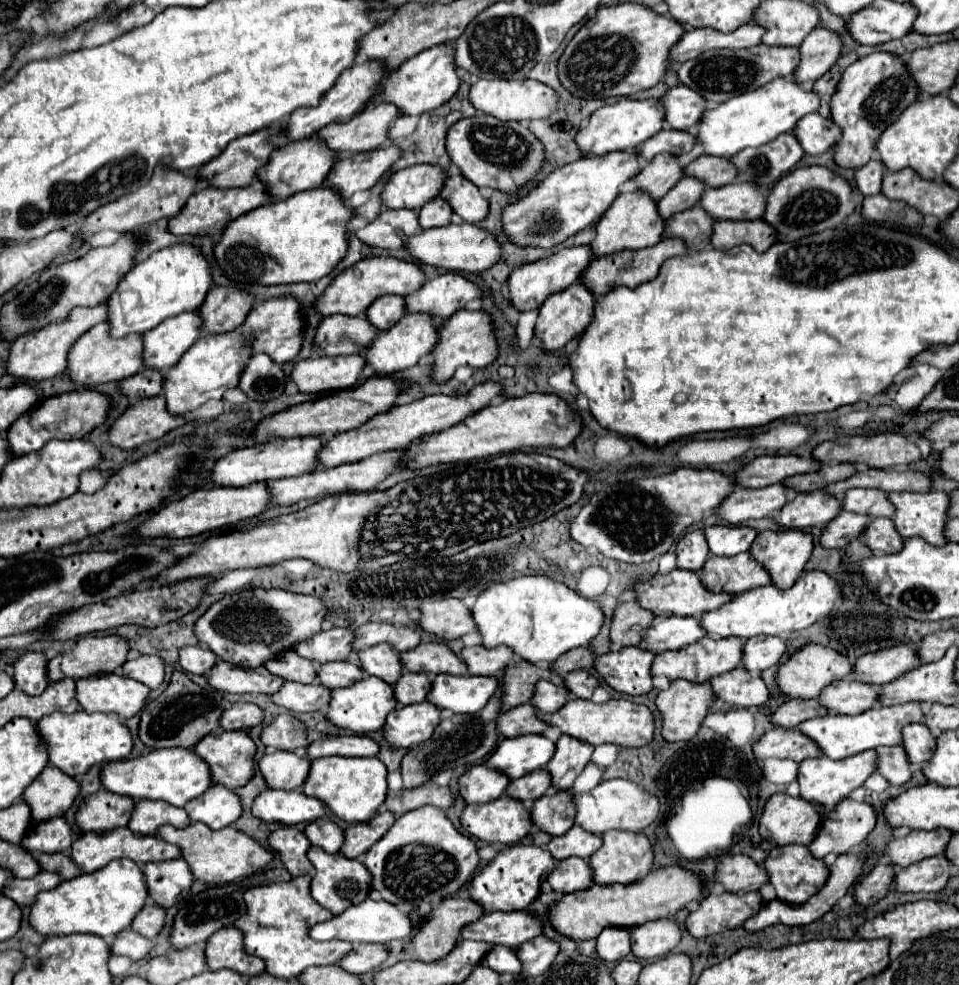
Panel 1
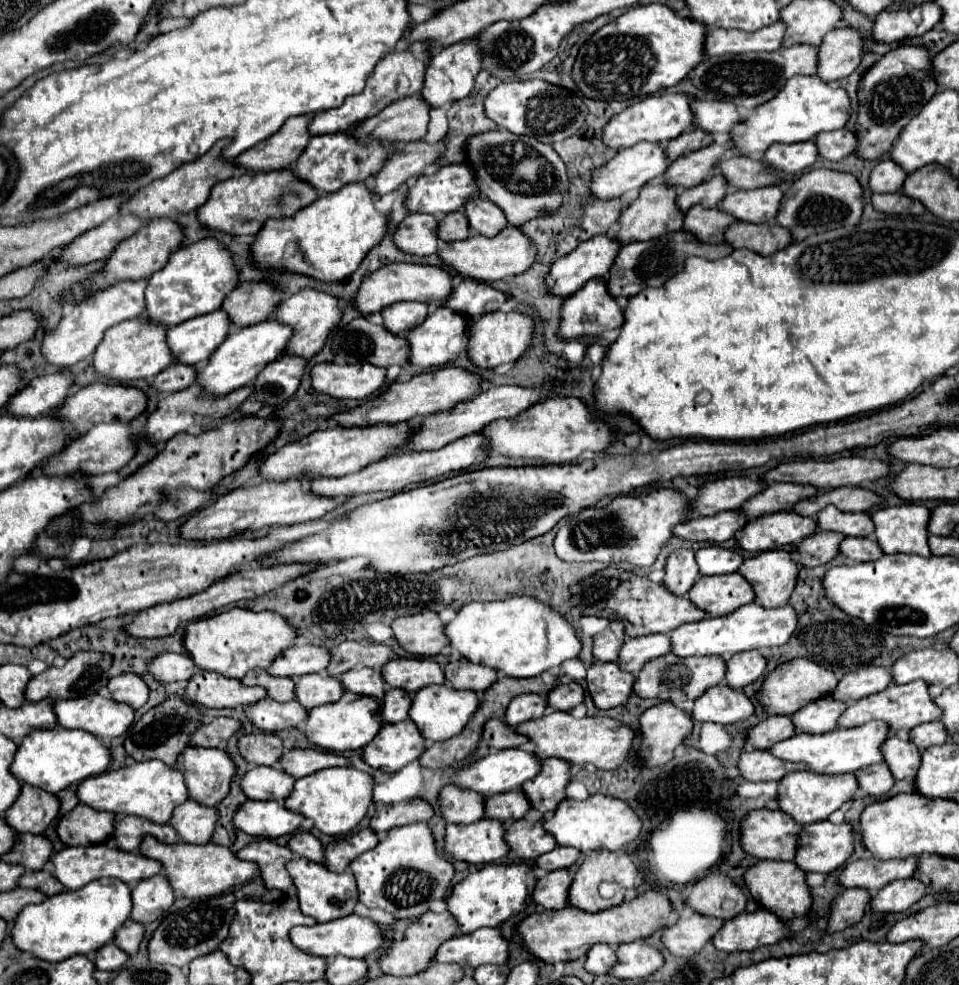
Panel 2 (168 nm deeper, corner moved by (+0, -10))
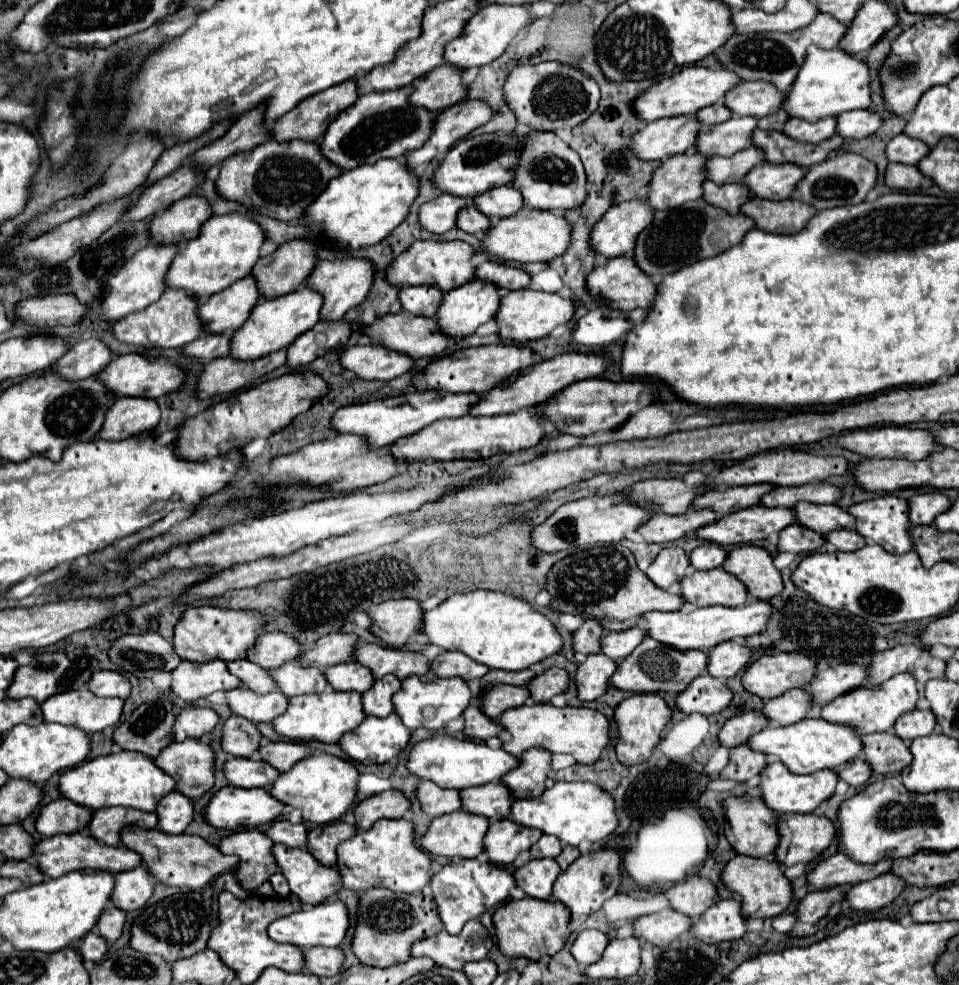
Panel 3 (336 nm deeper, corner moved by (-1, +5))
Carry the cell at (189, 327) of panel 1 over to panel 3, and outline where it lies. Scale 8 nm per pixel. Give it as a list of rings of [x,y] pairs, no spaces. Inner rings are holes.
[[[246,276],[238,282],[234,282],[232,286],[228,286],[222,292],[216,292],[214,296],[210,296],[206,302],[200,304],[200,318],[202,324],[206,328],[206,332],[210,334],[230,334],[234,328],[240,328],[246,322],[246,316],[250,316],[252,308],[258,304],[258,300],[262,298],[254,276]]]

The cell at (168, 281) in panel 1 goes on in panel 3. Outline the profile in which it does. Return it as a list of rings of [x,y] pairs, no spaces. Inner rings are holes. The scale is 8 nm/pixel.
[[[232,212],[226,216],[212,216],[204,222],[202,232],[198,238],[186,242],[180,246],[168,274],[166,274],[166,286],[168,288],[184,288],[192,292],[194,296],[206,300],[208,296],[220,292],[222,288],[228,288],[236,280],[248,276],[254,268],[254,264],[260,258],[260,250],[264,242],[268,240],[266,230],[256,224],[250,216]]]

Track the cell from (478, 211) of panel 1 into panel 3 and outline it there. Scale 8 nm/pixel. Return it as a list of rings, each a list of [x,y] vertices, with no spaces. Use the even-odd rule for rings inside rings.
[[[508,184],[476,196],[474,206],[490,218],[506,218],[518,212],[524,206],[524,200],[522,200],[522,194]]]

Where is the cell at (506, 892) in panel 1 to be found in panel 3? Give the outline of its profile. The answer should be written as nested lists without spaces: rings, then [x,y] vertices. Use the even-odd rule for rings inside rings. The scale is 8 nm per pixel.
[[[476,858],[460,860],[456,864],[446,864],[430,880],[430,888],[434,894],[436,908],[438,908],[438,916],[440,916],[444,930],[448,934],[458,934],[468,920],[474,920],[480,914],[484,914],[486,910],[506,902],[508,892],[514,886],[516,886],[516,882],[514,882],[514,876],[510,870],[488,864],[488,862],[482,864]]]

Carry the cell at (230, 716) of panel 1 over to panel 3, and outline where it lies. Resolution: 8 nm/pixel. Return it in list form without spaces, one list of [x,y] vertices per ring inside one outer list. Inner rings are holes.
[[[186,708],[176,716],[174,740],[182,742],[186,738],[200,738],[218,724],[218,716],[210,708]]]

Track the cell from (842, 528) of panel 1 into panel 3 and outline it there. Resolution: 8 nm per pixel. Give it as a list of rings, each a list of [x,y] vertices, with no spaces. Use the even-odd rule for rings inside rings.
[[[790,524],[780,532],[776,550],[778,552],[792,552],[792,554],[804,554],[814,552],[824,544],[824,536],[818,532],[810,532],[808,528],[802,528],[798,524]]]

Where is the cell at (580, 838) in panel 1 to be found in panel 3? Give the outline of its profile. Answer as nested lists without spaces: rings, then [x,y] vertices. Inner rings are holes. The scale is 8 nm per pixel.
[[[542,836],[530,848],[532,858],[556,858],[560,852],[562,852],[562,846],[560,846],[558,840],[554,840],[554,836]]]

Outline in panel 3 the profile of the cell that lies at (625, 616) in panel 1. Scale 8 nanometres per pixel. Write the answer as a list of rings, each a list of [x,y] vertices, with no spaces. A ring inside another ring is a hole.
[[[586,618],[584,624],[574,632],[572,650],[580,654],[596,654],[600,652],[600,638],[602,638],[600,624],[592,618]]]

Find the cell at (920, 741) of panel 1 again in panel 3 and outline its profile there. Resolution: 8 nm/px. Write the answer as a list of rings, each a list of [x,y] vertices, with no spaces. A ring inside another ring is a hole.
[[[890,732],[862,736],[862,752],[874,774],[900,772],[912,762],[906,742]]]

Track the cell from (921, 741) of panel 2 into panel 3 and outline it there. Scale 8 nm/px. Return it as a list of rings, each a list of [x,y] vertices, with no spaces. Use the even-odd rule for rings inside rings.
[[[914,710],[914,712],[904,712],[896,724],[894,724],[894,734],[898,734],[904,742],[910,742],[918,736],[928,736],[936,728],[936,718],[930,710]]]

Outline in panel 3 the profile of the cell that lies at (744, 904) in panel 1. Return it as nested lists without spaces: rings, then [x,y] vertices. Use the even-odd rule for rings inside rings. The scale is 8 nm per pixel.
[[[666,908],[656,914],[640,916],[634,922],[634,936],[654,946],[666,946],[672,940],[680,938],[686,930],[690,930],[690,926],[692,920],[688,916],[682,916],[680,912],[672,912],[670,908]]]

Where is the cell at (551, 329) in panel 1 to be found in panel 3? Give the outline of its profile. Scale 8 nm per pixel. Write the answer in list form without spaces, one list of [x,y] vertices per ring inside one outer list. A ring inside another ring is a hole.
[[[618,256],[618,258],[610,258],[606,266],[594,268],[594,272],[588,276],[588,290],[592,296],[600,296],[600,298],[608,300],[612,308],[630,312],[634,308],[646,308],[654,302],[656,284],[650,280],[650,276],[646,276],[638,268],[638,264],[632,256]]]

